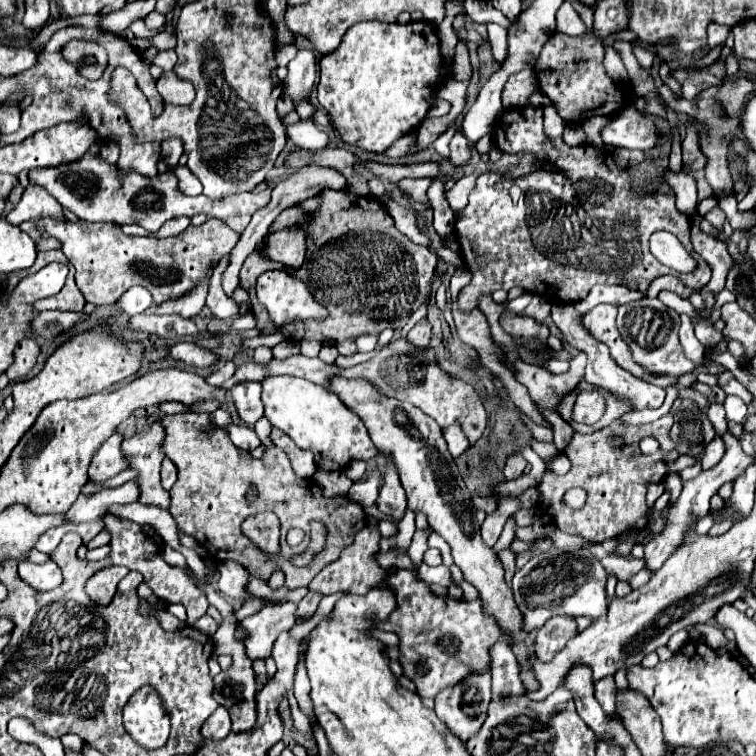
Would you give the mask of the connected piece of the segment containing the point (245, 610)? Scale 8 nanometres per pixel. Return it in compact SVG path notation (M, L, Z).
M253 597L251 601L244 603L238 611L233 611L233 617L235 617L236 620L241 621L248 617L249 615L257 613L257 611L261 609L262 605L263 605L262 598Z

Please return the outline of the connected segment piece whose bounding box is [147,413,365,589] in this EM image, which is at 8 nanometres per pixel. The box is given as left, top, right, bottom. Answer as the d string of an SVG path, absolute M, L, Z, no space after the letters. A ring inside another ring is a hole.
M155 413L147 419L149 423L163 425L165 439L161 451L179 469L177 481L169 491L169 513L177 521L179 531L195 537L215 561L233 559L241 563L251 575L261 579L269 579L275 569L281 569L287 577L287 587L307 587L325 565L333 563L339 553L353 543L353 535L365 527L365 511L359 503L351 501L347 495L327 499L317 487L317 483L313 483L313 479L299 479L293 473L287 455L277 447L267 449L263 459L251 457L249 451L239 449L231 443L229 433L225 429L213 425L209 413ZM207 427L211 427L211 431L205 431ZM249 485L255 485L259 491L259 499L251 507L245 501ZM259 511L273 511L281 519L281 557L277 557L277 561L265 561L265 557L261 557L261 553L257 553L257 549L253 549L253 545L249 545L249 539L241 533L241 521ZM313 519L321 521L327 527L329 537L325 547L313 557L313 561L307 567L299 569L289 561L289 557L295 557L307 549L311 541L309 529ZM289 527L299 527L307 533L299 547L289 547L285 543L285 533Z

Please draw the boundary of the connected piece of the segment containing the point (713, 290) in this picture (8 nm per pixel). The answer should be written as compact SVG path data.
M693 219L691 243L693 243L693 249L707 261L707 265L713 271L711 281L701 289L701 295L705 299L705 311L709 313L711 307L713 307L713 303L715 303L715 297L725 287L729 269L733 267L733 257L729 255L727 245L723 241L715 239L715 237L703 233L701 227L699 227L699 223L701 223L701 219Z

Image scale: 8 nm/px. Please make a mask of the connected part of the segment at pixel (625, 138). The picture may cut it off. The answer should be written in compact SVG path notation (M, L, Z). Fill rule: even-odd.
M629 107L623 109L617 119L601 129L601 139L605 145L647 151L655 147L657 133L649 117L641 115L635 107Z

